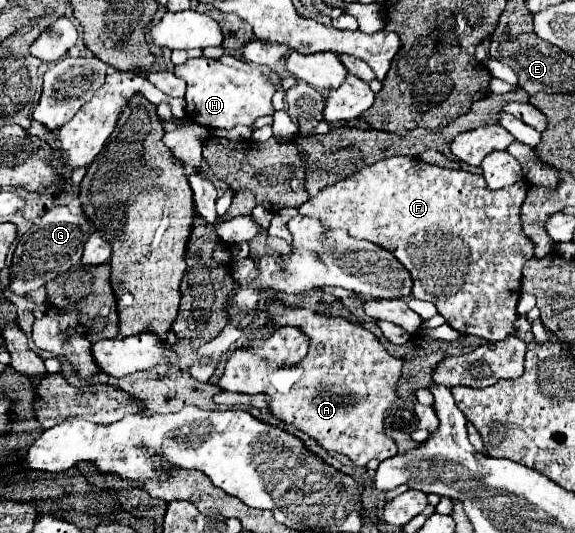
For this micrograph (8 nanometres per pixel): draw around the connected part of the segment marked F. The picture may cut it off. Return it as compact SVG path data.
M389 157L367 167L345 181L321 189L299 207L301 215L319 219L329 229L343 229L355 239L365 239L391 251L413 277L413 297L433 301L439 315L459 333L479 335L487 341L501 341L515 331L517 303L522 269L527 252L535 246L524 234L521 206L527 195L527 183L517 181L503 189L487 189L483 175L443 169L423 163L417 157Z

